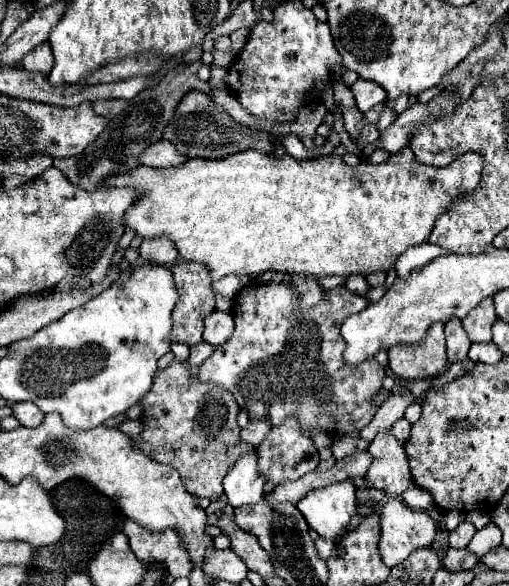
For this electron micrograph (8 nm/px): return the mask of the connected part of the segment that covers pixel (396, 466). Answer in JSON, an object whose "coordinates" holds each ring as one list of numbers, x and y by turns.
{"coordinates":[[378,432,368,452,374,456,374,462,366,472,366,480,374,488,388,494,402,494,414,486,404,446,390,432]]}

